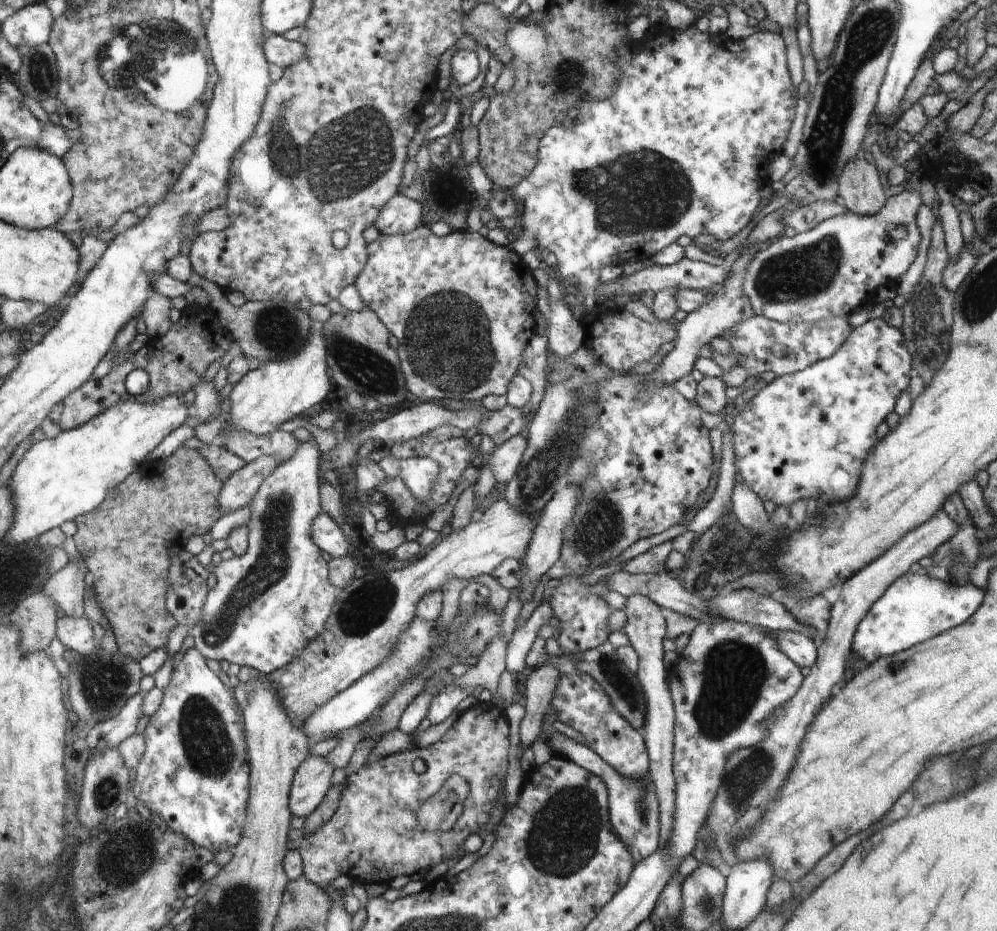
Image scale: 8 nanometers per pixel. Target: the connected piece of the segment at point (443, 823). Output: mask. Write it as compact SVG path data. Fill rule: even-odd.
M462 775L450 777L418 812L418 822L429 831L449 831L461 816L469 782Z

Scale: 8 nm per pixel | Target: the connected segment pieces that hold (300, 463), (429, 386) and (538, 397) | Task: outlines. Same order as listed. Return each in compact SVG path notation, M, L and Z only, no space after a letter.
M314 441L300 443L296 452L285 462L280 463L268 478L260 485L254 497L249 500L249 509L251 512L250 520L247 522L249 526L249 546L246 552L239 557L234 557L227 561L222 561L221 564L212 568L216 575L217 582L213 589L208 591L207 596L203 601L203 609L200 622L196 623L190 630L190 634L194 638L195 647L205 656L206 659L226 660L230 664L238 664L238 666L250 666L256 668L262 675L269 675L277 670L284 669L286 665L290 665L302 652L309 646L309 643L314 642L316 638L325 632L327 622L331 614L334 612L335 603L338 601L338 596L341 594L341 589L335 587L329 578L329 565L326 560L322 559L320 548L312 539L312 524L316 517L322 512L320 507L320 483L322 475L318 467L321 462L322 454Z
M420 225L412 232L403 235L385 235L382 233L376 240L369 244L369 261L364 270L355 281L360 298L369 309L372 309L385 323L390 334L396 336L399 342L397 350L401 361L401 369L405 375L405 385L410 394L428 403L429 400L444 400L454 398L465 403L478 404L488 394L504 396L508 392L512 380L517 376L518 366L522 362L522 352L528 340L536 334L536 316L534 316L534 300L538 294L538 286L534 284L534 277L530 268L526 266L521 255L512 252L512 248L502 248L492 243L488 237L467 230L452 231L445 237L438 237L426 225Z
M545 334L534 338L534 346L530 346L530 354L526 354L526 366L522 366L521 375L530 381L533 390L529 400L532 403L531 414L537 411L544 396L548 354L546 338Z

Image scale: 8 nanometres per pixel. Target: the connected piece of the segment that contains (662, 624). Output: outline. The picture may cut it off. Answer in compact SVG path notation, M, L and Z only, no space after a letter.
M634 593L626 597L623 611L627 621L624 632L630 640L632 648L639 656L639 669L637 677L645 692L646 710L643 722L643 733L646 737L646 746L650 753L652 784L657 791L660 800L661 811L661 844L664 849L669 845L669 839L673 835L673 818L675 813L675 778L673 775L673 726L675 712L671 694L666 681L666 668L663 663L664 644L666 634L666 621L662 615L661 606L652 602L650 598L640 593Z

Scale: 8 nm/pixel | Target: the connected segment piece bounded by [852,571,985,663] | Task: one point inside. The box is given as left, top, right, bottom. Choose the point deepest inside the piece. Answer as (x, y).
(913, 608)

